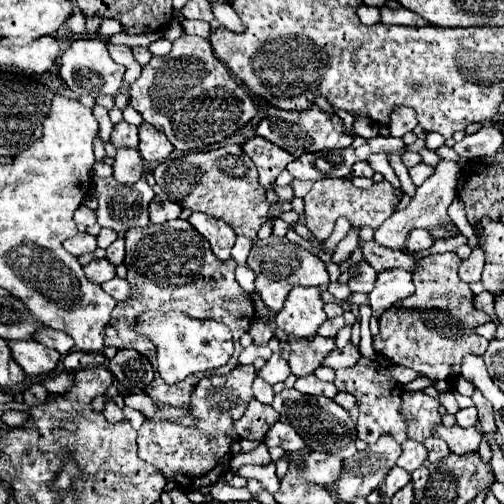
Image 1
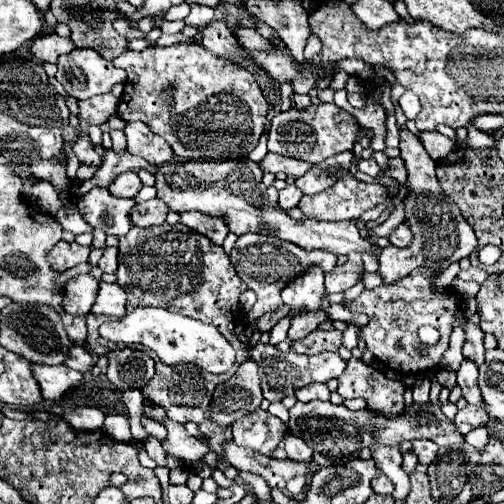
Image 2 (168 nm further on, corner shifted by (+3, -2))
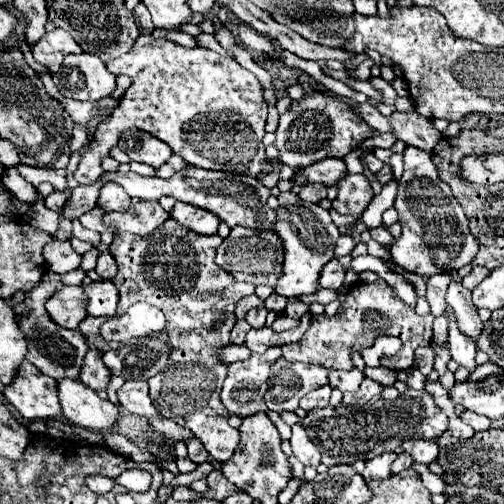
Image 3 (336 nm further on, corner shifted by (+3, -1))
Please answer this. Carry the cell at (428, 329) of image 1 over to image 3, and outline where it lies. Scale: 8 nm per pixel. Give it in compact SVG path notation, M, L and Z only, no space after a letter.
M377 279L375 283L357 281L355 285L351 285L347 299L341 305L341 311L343 311L341 317L339 315L313 317L309 331L303 335L303 339L283 347L283 357L287 361L313 363L313 365L319 365L325 369L351 371L353 369L351 351L353 349L361 351L365 347L371 347L373 341L383 333L383 335L399 337L403 341L403 347L393 357L381 357L381 365L391 371L397 371L397 369L405 371L415 361L415 349L433 342L433 315L429 313L425 317L419 317L413 309L405 309L405 305L401 305L401 301L397 301L397 297L393 297L393 291L381 279Z

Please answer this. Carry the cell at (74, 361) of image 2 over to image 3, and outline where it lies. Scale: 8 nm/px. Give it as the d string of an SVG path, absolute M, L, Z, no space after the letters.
M89 349L83 361L83 369L81 369L81 381L91 387L93 391L101 391L109 387L109 379L111 373L107 371L105 363L103 363L103 353L99 349Z

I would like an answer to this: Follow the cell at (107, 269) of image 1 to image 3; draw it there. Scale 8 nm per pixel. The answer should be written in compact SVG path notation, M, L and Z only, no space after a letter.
M61 287L45 303L47 315L59 327L77 329L77 325L87 317L85 313L85 293L81 287Z

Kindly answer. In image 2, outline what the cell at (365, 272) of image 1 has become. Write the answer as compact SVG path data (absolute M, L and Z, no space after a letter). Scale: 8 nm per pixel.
M349 254L343 266L335 266L333 272L325 274L325 288L327 292L345 292L361 280L363 272L361 254Z

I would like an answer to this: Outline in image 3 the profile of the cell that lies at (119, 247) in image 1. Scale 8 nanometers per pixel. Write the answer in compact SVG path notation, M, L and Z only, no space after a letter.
M109 251L99 255L95 271L97 271L97 275L99 275L101 279L105 279L105 281L111 281L111 279L115 277L115 273L117 273L117 265L115 265L115 259L113 259L113 255L111 255Z

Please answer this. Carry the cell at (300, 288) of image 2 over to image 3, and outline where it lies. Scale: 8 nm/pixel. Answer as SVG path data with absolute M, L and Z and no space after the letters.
M293 191L279 193L277 201L279 201L279 207L275 211L277 221L273 229L277 237L283 241L285 259L283 259L281 277L277 279L277 285L275 285L275 293L285 297L309 295L317 289L317 281L323 265L335 257L335 243L339 239L337 225L333 223L327 209L323 209L321 205L307 205Z

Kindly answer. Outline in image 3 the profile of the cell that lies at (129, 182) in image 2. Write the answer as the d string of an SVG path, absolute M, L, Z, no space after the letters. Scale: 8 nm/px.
M105 183L99 191L99 199L97 205L111 213L111 211L127 211L131 207L131 197L121 189L121 185L117 183Z

